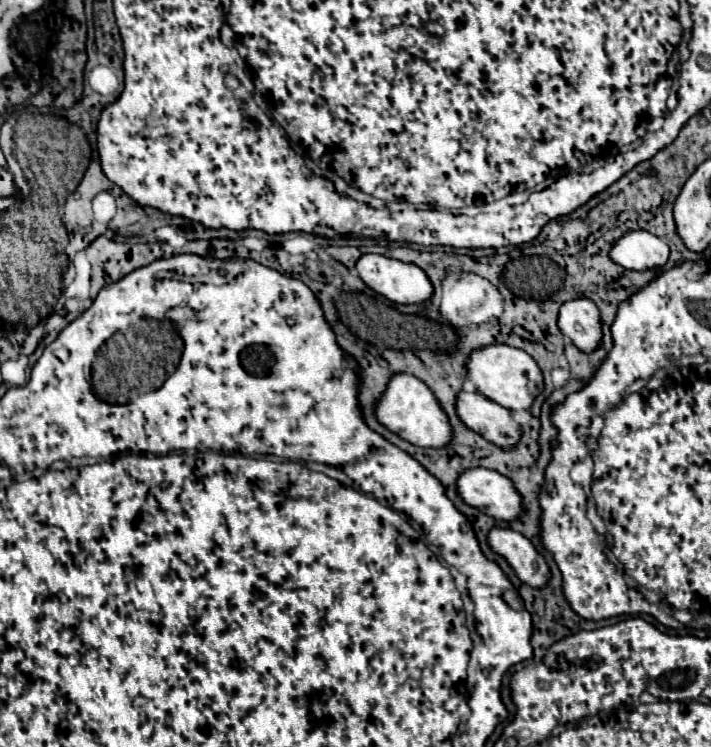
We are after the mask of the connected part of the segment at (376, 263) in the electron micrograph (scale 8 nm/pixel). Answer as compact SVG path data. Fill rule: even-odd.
M363 254L363 256L357 260L355 270L357 270L359 278L361 278L371 290L375 290L377 294L381 294L381 296L385 296L387 300L397 302L397 304L417 304L417 302L427 300L427 298L433 294L433 286L431 286L431 282L429 282L427 274L425 274L419 266L415 266L415 264L399 262L399 260L381 256L381 254Z

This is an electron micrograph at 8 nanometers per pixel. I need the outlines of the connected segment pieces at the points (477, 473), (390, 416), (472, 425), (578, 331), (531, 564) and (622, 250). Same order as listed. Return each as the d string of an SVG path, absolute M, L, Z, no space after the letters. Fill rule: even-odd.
M469 468L461 472L457 492L465 504L497 520L511 522L521 514L521 496L511 480L495 470Z
M395 374L387 382L385 392L375 404L375 418L391 432L401 436L403 440L415 444L415 446L427 446L427 448L441 448L451 438L451 426L449 420L435 400L433 392L415 376L411 374Z
M459 392L455 412L469 430L505 450L519 442L519 424L511 418L511 412L477 392Z
M587 298L569 300L559 310L557 320L563 336L571 340L583 352L591 352L597 348L601 340L601 322L597 306Z
M495 526L487 534L487 542L493 552L497 552L507 560L507 564L515 570L521 582L533 588L541 588L547 584L549 568L543 556L535 550L535 546L525 536L521 536L511 528Z
M629 230L615 240L609 258L629 270L647 270L663 266L669 258L669 246L647 230Z

